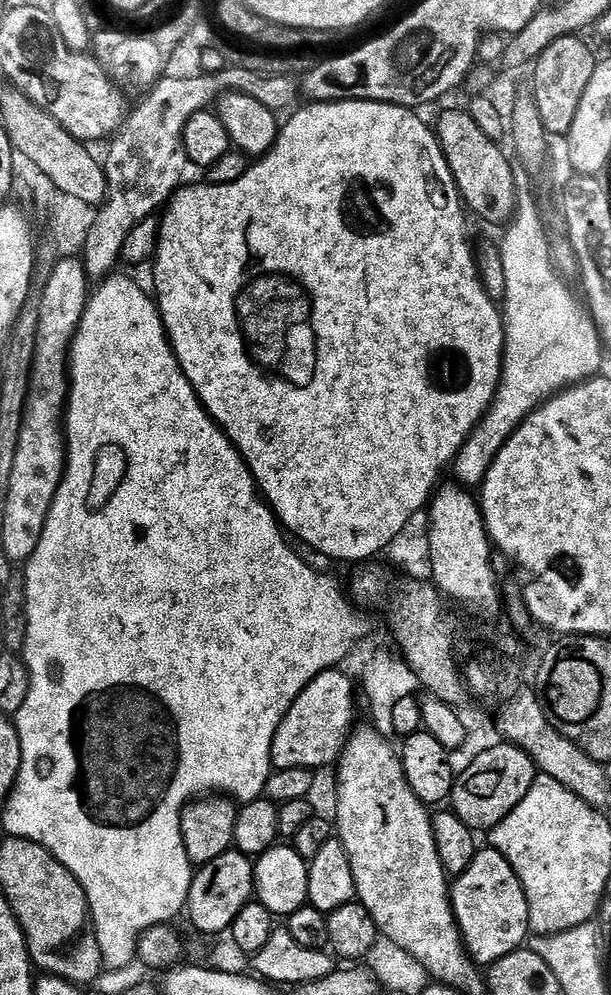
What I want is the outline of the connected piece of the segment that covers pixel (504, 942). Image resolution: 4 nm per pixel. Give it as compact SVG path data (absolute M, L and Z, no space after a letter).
M485 846L477 851L468 869L455 877L450 899L464 947L477 965L490 966L506 954L517 951L523 945L520 943L529 939L526 894L506 858L495 848Z

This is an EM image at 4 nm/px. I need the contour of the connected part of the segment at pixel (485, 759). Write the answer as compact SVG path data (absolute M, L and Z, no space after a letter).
M507 742L499 743L474 757L472 764L466 765L461 772L459 769L452 781L451 811L473 830L491 830L501 824L516 809L518 802L530 794L530 786L534 786L538 775L535 762L521 748Z

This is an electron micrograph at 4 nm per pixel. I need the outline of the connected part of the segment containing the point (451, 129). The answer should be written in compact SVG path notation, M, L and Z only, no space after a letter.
M452 108L442 113L434 123L434 135L448 163L451 183L454 188L456 184L455 191L461 201L466 203L467 211L477 212L482 219L492 224L500 224L504 219L507 221L513 215L512 207L518 204L509 153L504 153L497 141L482 134L467 110L460 109L459 112Z

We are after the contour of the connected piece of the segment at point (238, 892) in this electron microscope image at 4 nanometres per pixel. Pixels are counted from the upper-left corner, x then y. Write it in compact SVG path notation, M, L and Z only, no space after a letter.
M229 850L220 857L203 865L193 875L186 916L200 932L218 932L224 934L231 929L234 918L253 899L254 896L254 864L243 852Z

